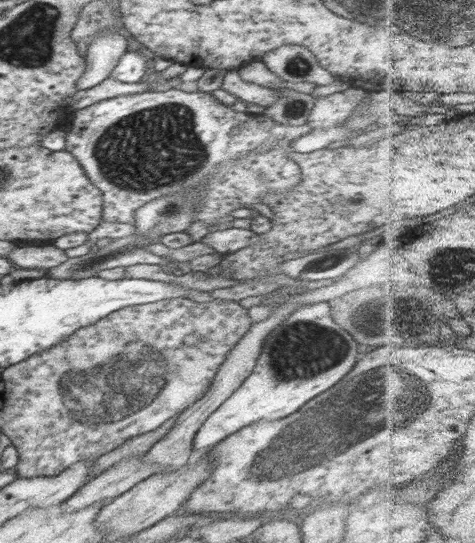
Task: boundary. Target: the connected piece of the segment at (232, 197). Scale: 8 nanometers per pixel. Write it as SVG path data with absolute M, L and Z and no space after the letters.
M182 74L168 80L159 81L152 89L144 93L108 98L107 100L97 101L88 107L79 109L74 112L72 120L68 120L64 128L68 134L65 150L75 155L84 173L88 176L89 181L101 191L103 199L103 221L135 225L136 210L142 207L146 202L163 197L163 195L177 193L177 191L192 190L192 188L198 188L198 186L202 184L202 188L205 190L203 202L197 203L197 208L193 215L193 222L207 223L210 230L220 227L231 227L232 223L235 223L230 216L232 211L242 209L242 207L246 207L246 205L250 205L250 203L262 202L261 199L263 199L267 193L291 191L296 185L299 185L301 181L300 168L294 165L294 162L290 158L290 153L294 151L294 149L289 143L292 143L296 138L306 135L312 130L307 123L300 126L285 126L264 114L248 114L247 112L235 111L232 109L232 106L224 105L211 93L198 91L197 82L194 81L194 79L182 77Z

